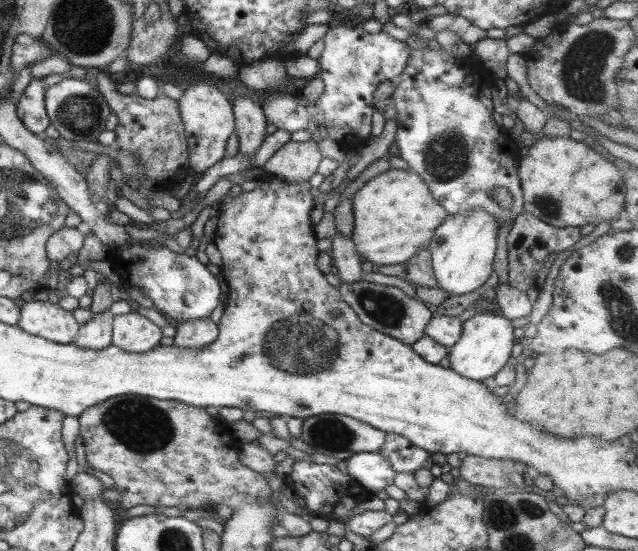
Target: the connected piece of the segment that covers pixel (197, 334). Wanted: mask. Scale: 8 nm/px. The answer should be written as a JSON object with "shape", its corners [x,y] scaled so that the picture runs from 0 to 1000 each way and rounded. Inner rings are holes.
{"shape":[[[329,575],[281,583],[273,608],[273,626],[313,633],[331,624],[343,606],[342,588]]]}

